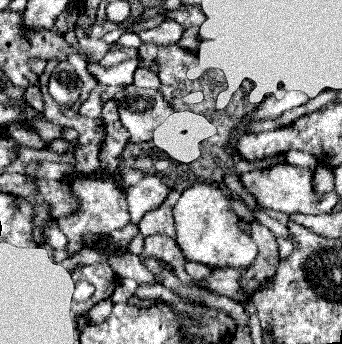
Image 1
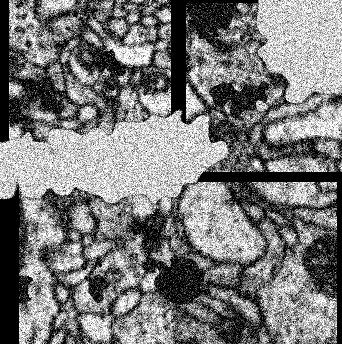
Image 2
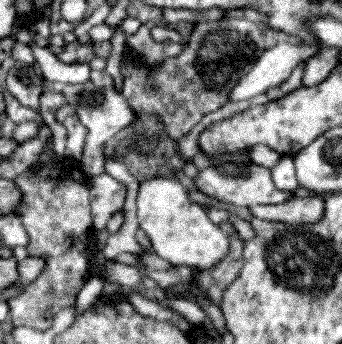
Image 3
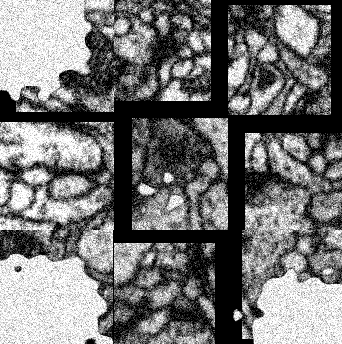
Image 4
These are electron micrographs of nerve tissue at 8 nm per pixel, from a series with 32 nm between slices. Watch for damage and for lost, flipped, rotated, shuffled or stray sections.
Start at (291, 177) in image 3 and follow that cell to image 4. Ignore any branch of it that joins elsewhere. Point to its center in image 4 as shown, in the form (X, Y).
(20, 196)

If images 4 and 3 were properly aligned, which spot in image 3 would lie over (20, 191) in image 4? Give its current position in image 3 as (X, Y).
(283, 173)

